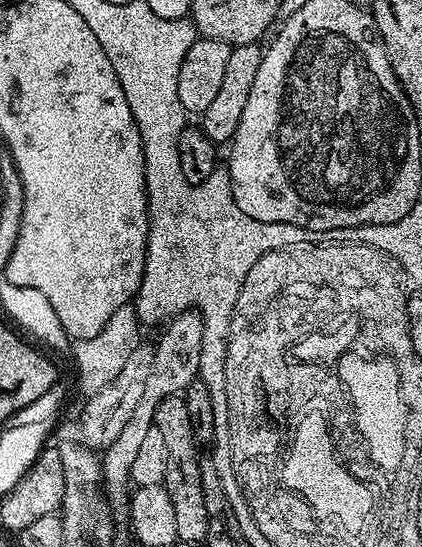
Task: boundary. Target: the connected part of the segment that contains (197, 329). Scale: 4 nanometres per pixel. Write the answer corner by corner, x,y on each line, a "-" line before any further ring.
186,311
185,313
176,315
160,331
163,332
160,333
159,339
156,338
154,340
155,352
153,353
153,366
145,384
145,393
141,393
141,401
137,401
137,409
133,409
133,417
129,417
129,421
125,421
125,429
121,429
121,434
117,436
117,441
113,441
113,445
106,447
101,455
103,465
103,482
101,487
106,492
109,490
109,483
113,485
113,501
123,501
128,498
129,488
125,486
125,479
131,479
131,477
125,477
125,475
131,475
133,460
137,457
138,449
142,442
145,441
145,436
149,433
149,429
155,425
157,405
161,405
161,401
165,401
165,397
169,397
170,395
183,395
187,386
194,381
199,373
201,341
203,340
203,319
199,316
198,311

